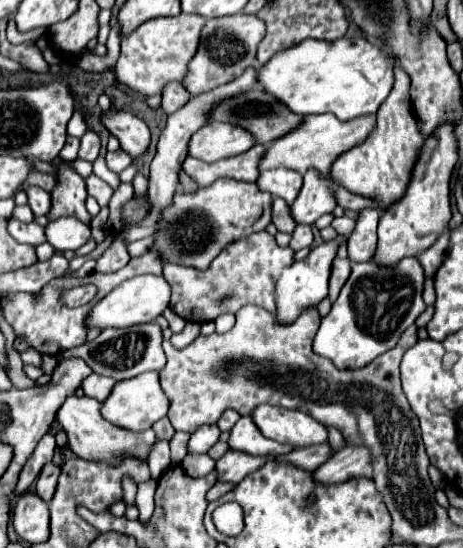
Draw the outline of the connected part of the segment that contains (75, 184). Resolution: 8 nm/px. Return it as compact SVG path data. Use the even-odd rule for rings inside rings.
M63 163L59 169L59 183L51 191L51 209L47 213L47 219L59 219L65 215L73 215L81 219L83 223L91 221L91 215L85 209L87 189L81 175L77 175L67 163Z

